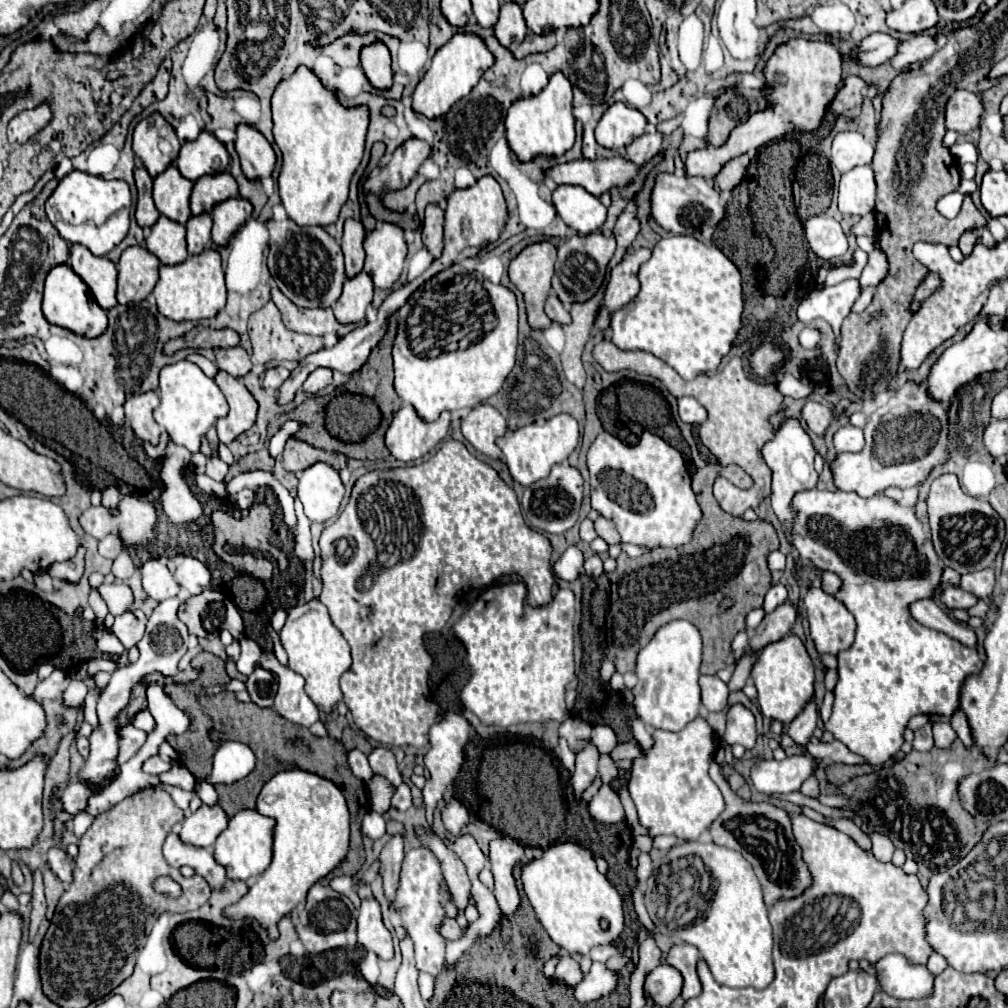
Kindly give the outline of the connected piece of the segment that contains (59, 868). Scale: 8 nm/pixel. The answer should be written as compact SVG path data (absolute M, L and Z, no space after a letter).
M50 848L48 852L48 864L56 872L56 876L64 882L72 882L72 862L64 848Z

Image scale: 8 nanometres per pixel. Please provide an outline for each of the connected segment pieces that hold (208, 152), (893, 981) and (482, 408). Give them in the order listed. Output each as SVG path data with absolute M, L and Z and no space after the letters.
M202 132L198 140L186 142L180 150L176 166L184 178L196 182L202 176L214 176L226 172L230 156L210 132Z
M890 960L878 976L880 988L892 998L926 998L934 992L934 974L924 964L908 964L906 960Z
M478 404L462 418L464 438L484 456L500 460L502 452L496 440L506 434L506 418L490 404Z

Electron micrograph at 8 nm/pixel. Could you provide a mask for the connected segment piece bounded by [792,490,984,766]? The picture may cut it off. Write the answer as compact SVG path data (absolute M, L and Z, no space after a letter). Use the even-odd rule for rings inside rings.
M808 490L796 494L792 508L798 512L792 544L800 558L810 562L814 568L834 572L842 578L840 590L834 594L848 612L856 618L856 640L848 650L838 654L838 684L834 688L834 710L826 722L826 730L834 734L850 752L864 758L870 766L880 766L896 756L904 744L904 730L912 716L916 714L940 714L952 716L960 706L960 690L970 674L978 674L984 666L974 648L964 648L958 640L952 640L944 632L930 630L918 624L910 616L910 604L916 600L932 598L942 582L942 566L938 562L936 550L932 546L930 534L918 520L912 506L900 506L886 494L874 494L872 498L862 498L856 492L828 492L828 490ZM840 532L844 534L844 556L840 556ZM866 532L872 532L872 564L860 564L860 548Z

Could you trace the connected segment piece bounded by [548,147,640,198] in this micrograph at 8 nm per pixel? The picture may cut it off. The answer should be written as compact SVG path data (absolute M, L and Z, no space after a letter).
M625 148L615 149L617 155L606 160L574 160L558 164L548 170L548 176L556 184L574 184L586 188L592 196L600 198L612 188L624 188L632 184L640 172L640 166L626 160Z

